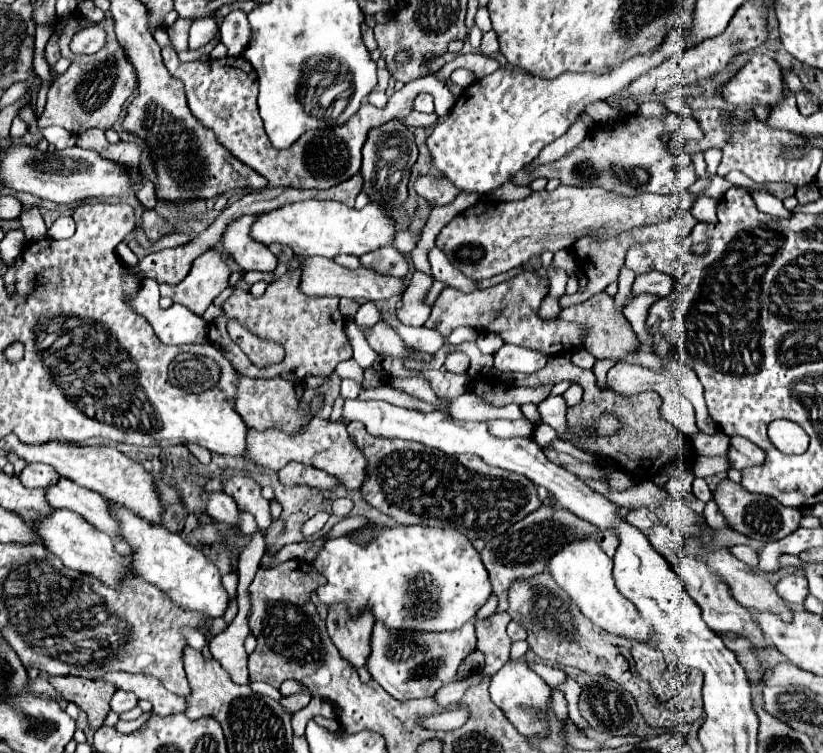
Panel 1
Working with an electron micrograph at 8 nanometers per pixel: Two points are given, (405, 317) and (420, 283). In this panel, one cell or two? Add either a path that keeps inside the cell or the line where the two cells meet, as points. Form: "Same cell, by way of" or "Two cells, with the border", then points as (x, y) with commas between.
Same cell, by way of (413, 301)

